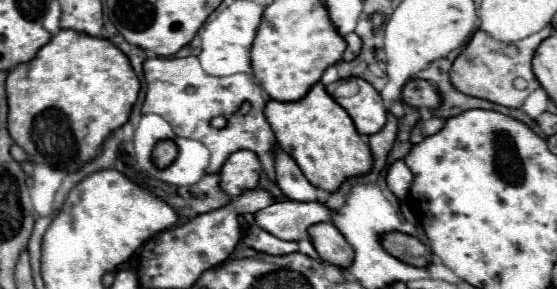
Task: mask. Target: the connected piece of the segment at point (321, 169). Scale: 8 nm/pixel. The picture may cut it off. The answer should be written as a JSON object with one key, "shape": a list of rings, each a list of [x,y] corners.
{"shape":[[[316,83],[300,101],[268,101],[264,113],[276,135],[278,147],[298,163],[304,177],[314,187],[334,193],[340,189],[344,179],[370,173],[374,161],[368,143],[356,131],[350,115],[326,93],[322,83]]]}

